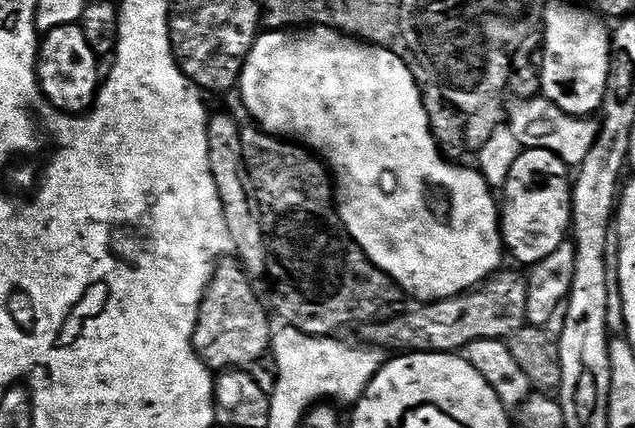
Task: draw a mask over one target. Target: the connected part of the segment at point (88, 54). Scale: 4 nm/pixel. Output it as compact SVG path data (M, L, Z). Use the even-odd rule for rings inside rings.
M79 23L58 25L54 29L43 32L38 43L36 57L36 79L44 98L53 103L57 112L66 115L83 115L92 110L96 101L96 92L102 82L102 71L96 68L98 56L90 44L86 42L86 33L82 33Z

